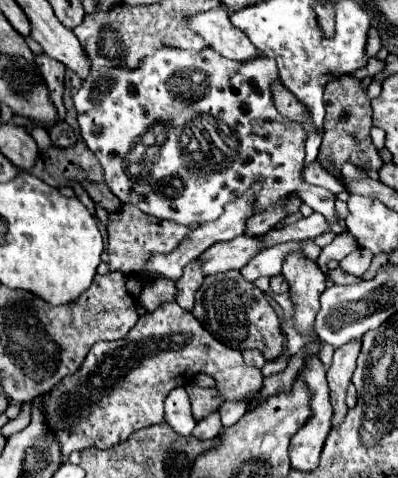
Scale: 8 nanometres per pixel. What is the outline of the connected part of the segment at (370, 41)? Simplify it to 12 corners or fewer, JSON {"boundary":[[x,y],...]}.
{"boundary":[[375,28],[367,34],[367,56],[375,56],[381,48]]}

